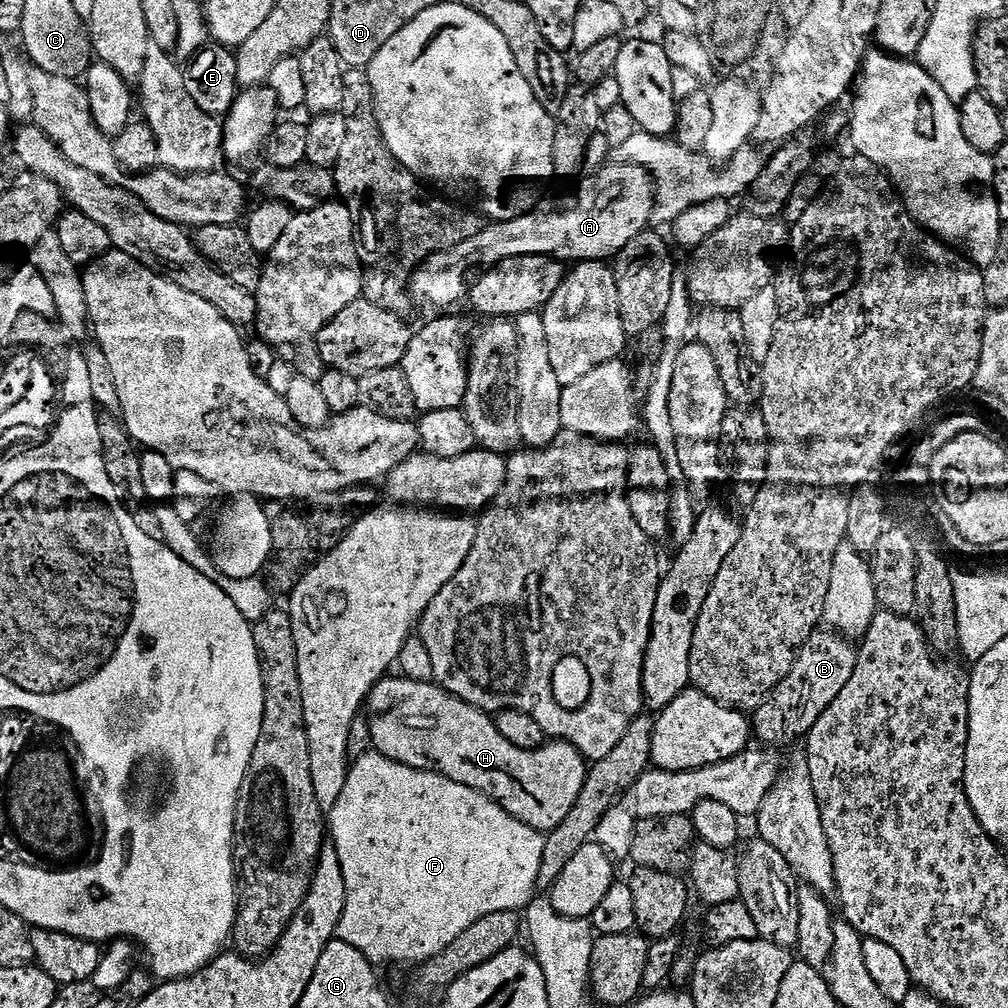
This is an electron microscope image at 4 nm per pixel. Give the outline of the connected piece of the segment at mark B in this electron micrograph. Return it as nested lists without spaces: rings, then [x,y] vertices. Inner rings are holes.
[[[835,630],[813,632],[800,655],[796,657],[790,674],[786,674],[784,681],[772,691],[771,696],[765,699],[764,705],[755,709],[750,720],[755,739],[757,736],[762,742],[761,745],[772,746],[768,744],[784,744],[787,740],[798,739],[799,736],[800,739],[807,737],[808,731],[814,726],[814,722],[818,722],[818,718],[822,718],[822,714],[826,714],[830,702],[834,702],[834,698],[838,698],[838,694],[842,694],[846,682],[850,682],[850,678],[854,675],[854,666],[857,662],[858,648],[849,637]]]

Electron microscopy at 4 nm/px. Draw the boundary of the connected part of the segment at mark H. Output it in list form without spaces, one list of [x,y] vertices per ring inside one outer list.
[[[400,674],[379,680],[368,695],[366,719],[375,751],[399,764],[423,772],[436,772],[488,796],[498,806],[502,806],[502,810],[518,818],[518,822],[541,834],[552,832],[562,826],[562,822],[566,822],[566,816],[570,814],[570,810],[574,810],[574,802],[578,802],[578,796],[582,794],[582,786],[588,777],[589,765],[573,744],[558,740],[545,743],[542,748],[518,750],[518,746],[506,742],[506,738],[498,734],[498,726],[489,713],[462,702],[462,698],[450,694],[435,682],[409,680]]]

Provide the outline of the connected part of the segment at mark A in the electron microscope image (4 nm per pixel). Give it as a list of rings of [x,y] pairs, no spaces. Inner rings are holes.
[[[608,162],[565,200],[541,203],[531,212],[513,220],[493,221],[478,234],[448,251],[432,255],[412,276],[411,297],[422,304],[444,310],[468,292],[466,274],[480,267],[496,267],[510,258],[548,256],[568,264],[583,261],[609,261],[652,224],[656,186],[652,175],[637,164]]]

